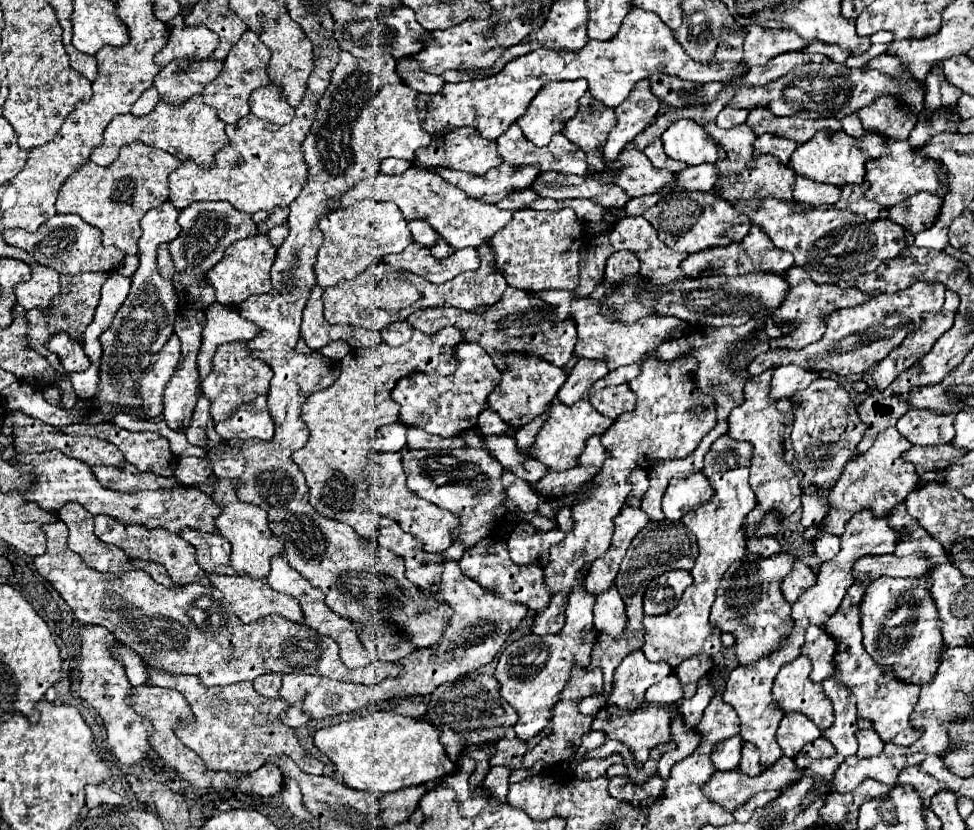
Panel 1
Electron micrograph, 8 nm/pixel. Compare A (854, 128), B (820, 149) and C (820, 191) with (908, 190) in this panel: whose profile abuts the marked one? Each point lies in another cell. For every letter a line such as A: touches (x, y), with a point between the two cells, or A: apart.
A: apart
B: touches (875, 158)
C: apart

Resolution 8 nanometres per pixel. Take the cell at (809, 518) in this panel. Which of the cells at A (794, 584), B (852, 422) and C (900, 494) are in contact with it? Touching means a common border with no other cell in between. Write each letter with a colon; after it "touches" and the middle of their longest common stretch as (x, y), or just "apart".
A: apart
B: touches (808, 494)
C: touches (827, 511)

